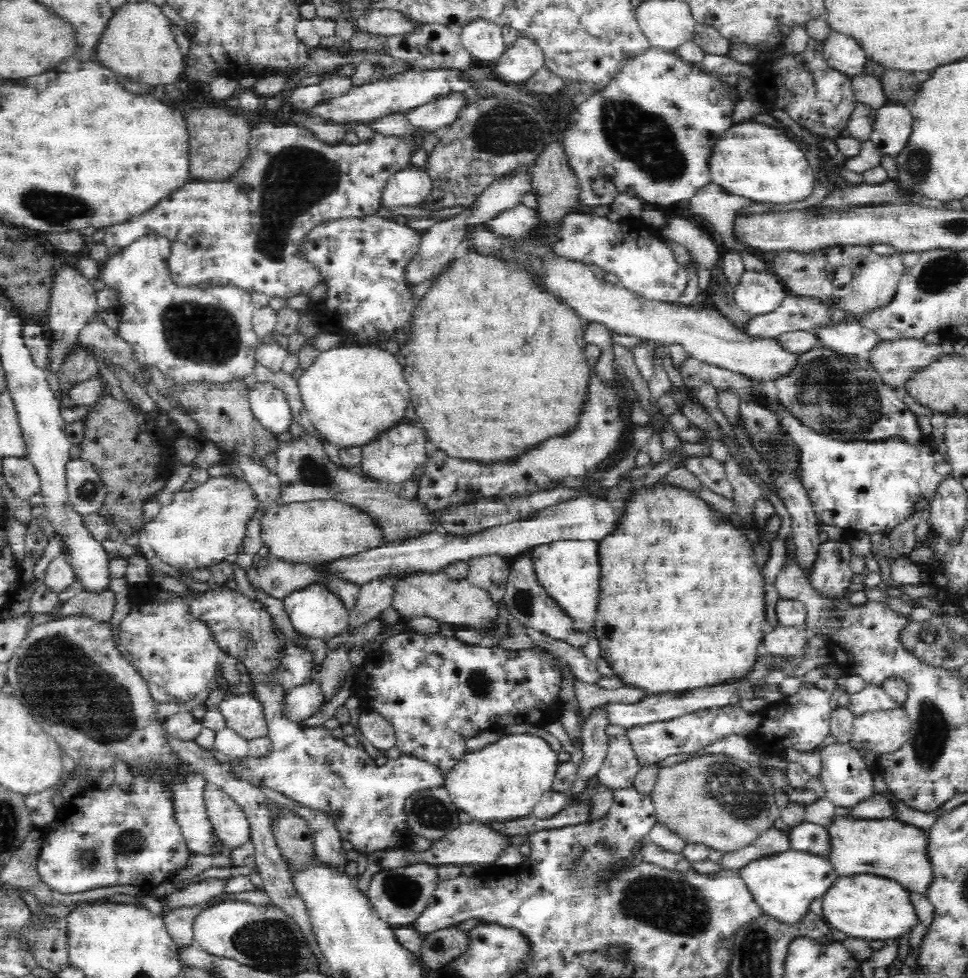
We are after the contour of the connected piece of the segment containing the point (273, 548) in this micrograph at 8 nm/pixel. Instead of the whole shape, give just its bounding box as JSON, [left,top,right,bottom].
[261,498,388,567]

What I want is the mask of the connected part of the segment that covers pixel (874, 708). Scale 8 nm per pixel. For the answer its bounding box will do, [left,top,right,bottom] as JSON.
[848,684,906,717]

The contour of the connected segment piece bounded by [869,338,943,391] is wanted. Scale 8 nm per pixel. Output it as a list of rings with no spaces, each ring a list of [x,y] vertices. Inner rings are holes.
[[[924,339],[881,340],[870,353],[869,361],[886,384],[900,391],[914,370],[921,370],[943,354],[941,348],[941,344],[928,344]]]

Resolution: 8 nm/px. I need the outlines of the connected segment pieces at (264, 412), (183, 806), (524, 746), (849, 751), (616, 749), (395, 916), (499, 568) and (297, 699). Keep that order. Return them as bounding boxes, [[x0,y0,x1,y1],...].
[[249,382,292,434],[175,775,230,856],[444,732,558,822],[818,742,874,810],[596,733,641,790],[367,862,439,927],[464,554,511,602],[285,677,326,721]]

